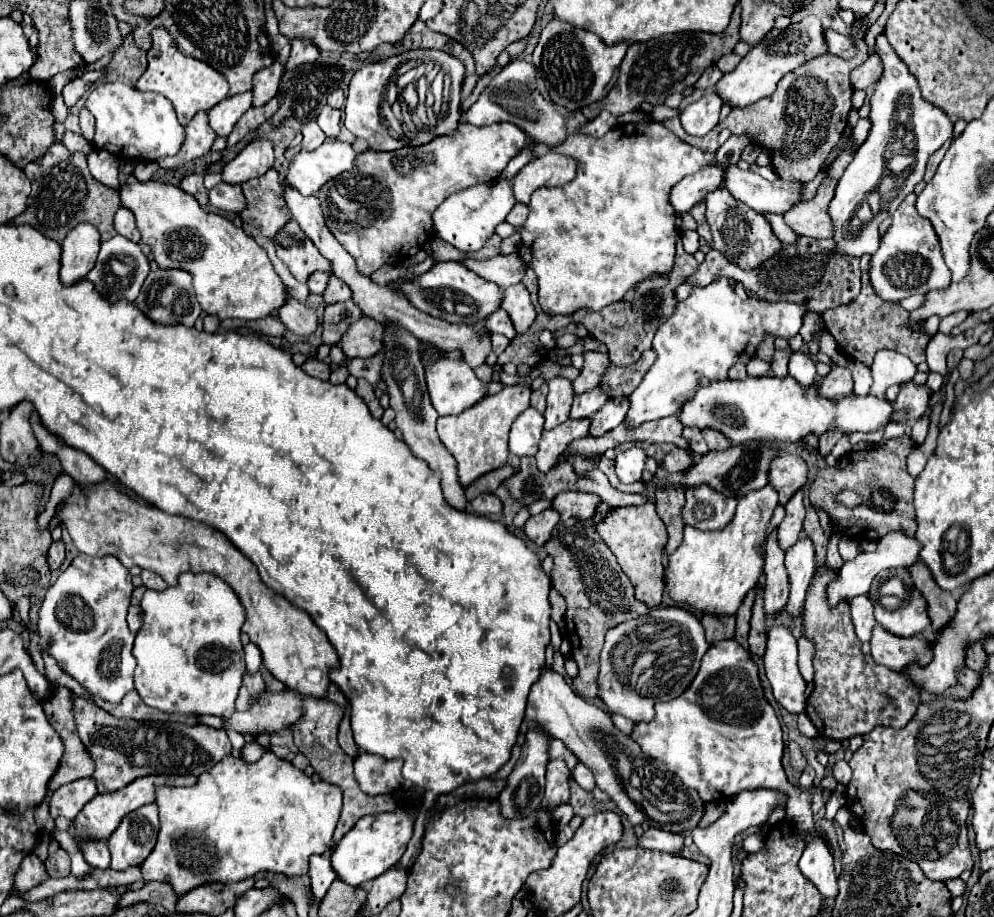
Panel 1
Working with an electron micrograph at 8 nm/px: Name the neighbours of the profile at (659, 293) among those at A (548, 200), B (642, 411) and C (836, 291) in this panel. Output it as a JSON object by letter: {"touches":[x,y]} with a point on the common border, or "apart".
{"A":{"touches":[634,285]},"B":{"touches":[662,323]},"C":{"touches":[694,273]}}

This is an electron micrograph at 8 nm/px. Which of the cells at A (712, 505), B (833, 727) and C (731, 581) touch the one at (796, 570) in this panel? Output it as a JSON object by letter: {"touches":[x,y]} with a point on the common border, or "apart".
{"A":"apart","B":{"touches":[808,587]},"C":"apart"}

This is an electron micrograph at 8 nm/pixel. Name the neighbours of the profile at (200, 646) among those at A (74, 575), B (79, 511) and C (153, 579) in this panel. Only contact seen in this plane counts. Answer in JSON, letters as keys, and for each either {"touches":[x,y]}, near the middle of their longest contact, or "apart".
{"A":{"touches":[135,661]},"B":{"touches":[225,583]},"C":{"touches":[158,590]}}

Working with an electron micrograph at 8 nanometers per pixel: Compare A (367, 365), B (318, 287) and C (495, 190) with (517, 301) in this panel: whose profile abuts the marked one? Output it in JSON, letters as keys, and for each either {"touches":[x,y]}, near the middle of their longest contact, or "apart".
{"A":"apart","B":"apart","C":"apart"}

